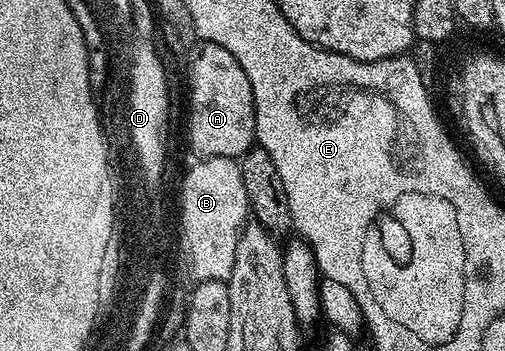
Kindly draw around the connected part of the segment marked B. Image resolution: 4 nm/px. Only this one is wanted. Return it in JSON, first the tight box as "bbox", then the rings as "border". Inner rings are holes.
{"bbox":[178,158,250,282],"border":[[[210,158],[197,159],[195,163],[185,174],[184,184],[178,188],[184,195],[184,237],[192,256],[195,279],[227,282],[230,270],[234,270],[234,250],[238,250],[240,232],[250,220],[246,186],[242,186],[242,174],[236,160]]]}

